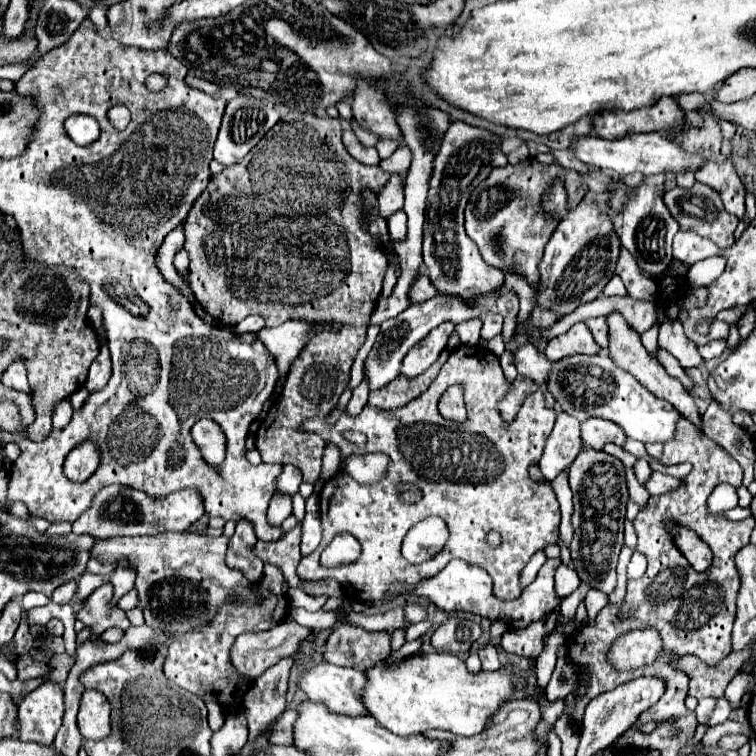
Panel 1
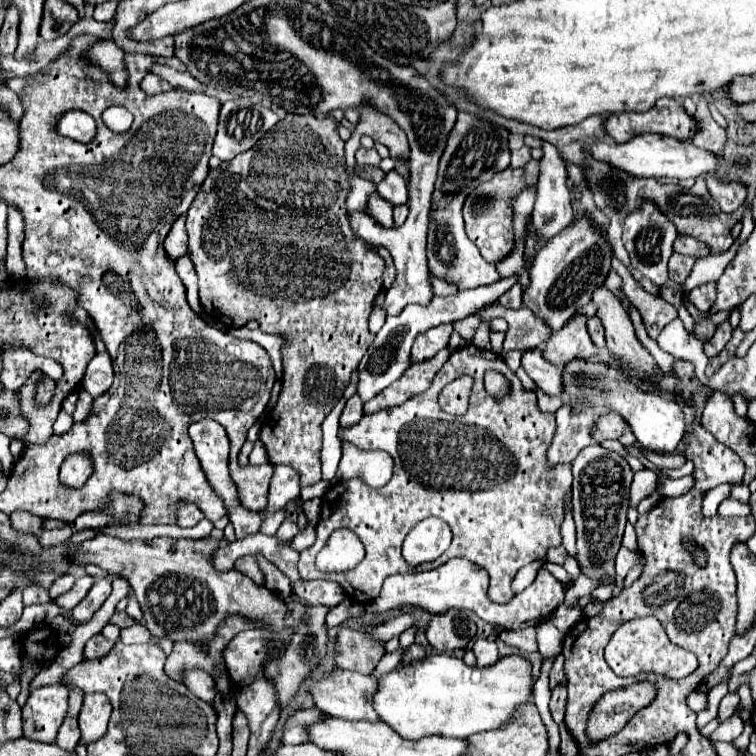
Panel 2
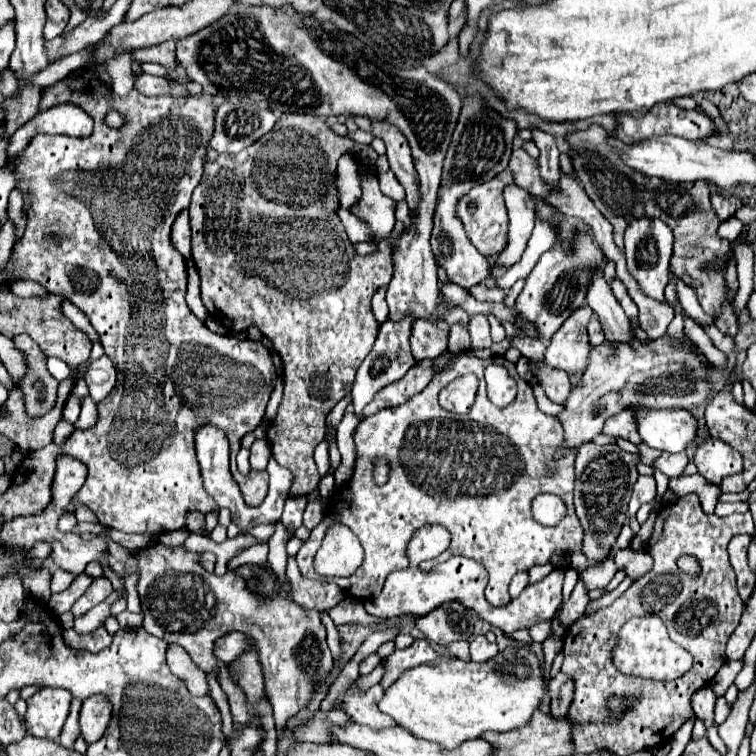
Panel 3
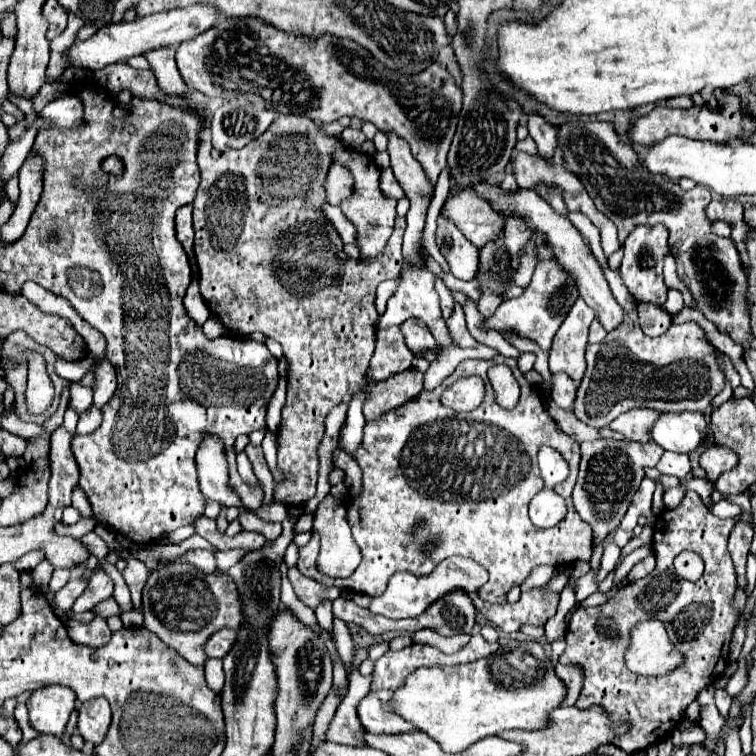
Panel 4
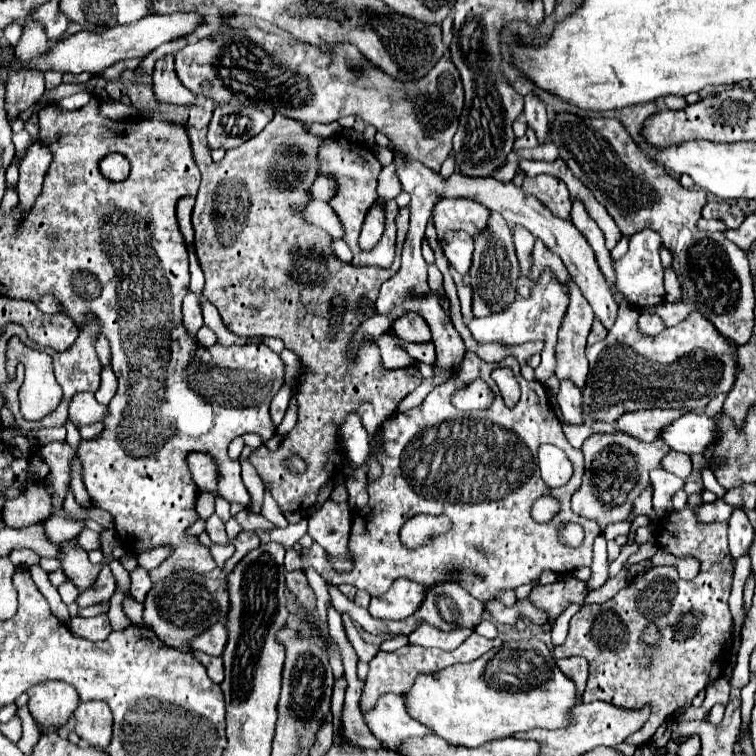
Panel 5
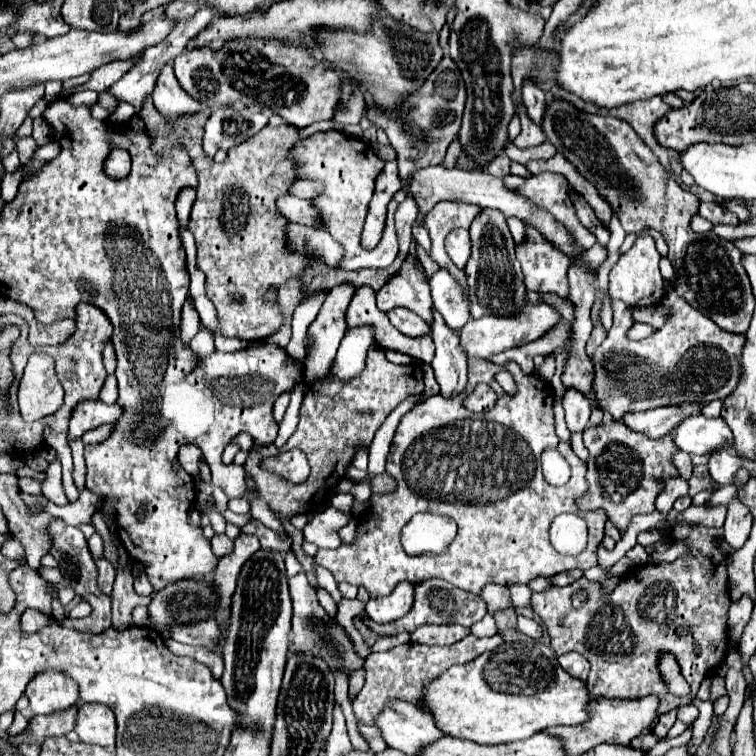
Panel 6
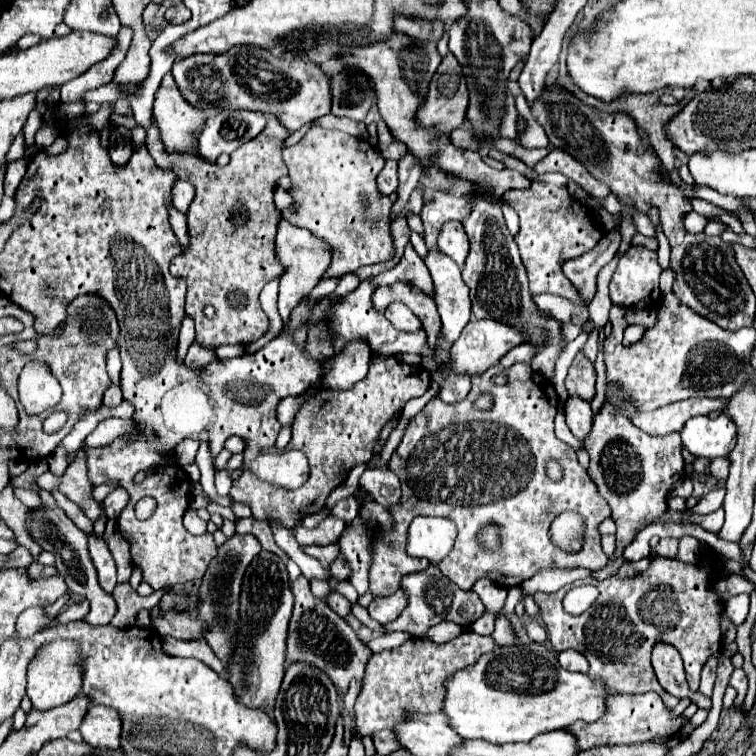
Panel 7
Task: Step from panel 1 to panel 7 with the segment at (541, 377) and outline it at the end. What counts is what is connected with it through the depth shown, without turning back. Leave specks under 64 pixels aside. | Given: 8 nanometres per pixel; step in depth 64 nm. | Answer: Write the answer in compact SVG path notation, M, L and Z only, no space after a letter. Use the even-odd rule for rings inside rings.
M570 396L564 404L564 412L566 412L566 424L570 432L580 440L586 438L594 418L590 404L586 400L580 400L578 396Z

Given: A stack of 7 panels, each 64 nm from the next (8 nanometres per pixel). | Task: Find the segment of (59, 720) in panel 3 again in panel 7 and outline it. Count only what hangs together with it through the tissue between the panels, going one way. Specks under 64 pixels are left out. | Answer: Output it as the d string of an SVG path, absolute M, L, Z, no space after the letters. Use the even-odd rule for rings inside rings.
M52 642L30 662L28 670L28 696L34 710L50 710L76 698L82 688L82 672L78 670L78 646L74 642Z

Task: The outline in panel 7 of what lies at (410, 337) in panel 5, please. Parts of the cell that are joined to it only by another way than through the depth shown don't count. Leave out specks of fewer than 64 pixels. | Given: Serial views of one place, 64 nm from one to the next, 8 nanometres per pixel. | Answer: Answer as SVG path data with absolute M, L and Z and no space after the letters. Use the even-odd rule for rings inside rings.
M394 302L394 306L388 306L386 318L390 320L390 324L394 324L396 330L402 330L402 332L416 332L422 328L422 322L418 320L418 316L402 302Z

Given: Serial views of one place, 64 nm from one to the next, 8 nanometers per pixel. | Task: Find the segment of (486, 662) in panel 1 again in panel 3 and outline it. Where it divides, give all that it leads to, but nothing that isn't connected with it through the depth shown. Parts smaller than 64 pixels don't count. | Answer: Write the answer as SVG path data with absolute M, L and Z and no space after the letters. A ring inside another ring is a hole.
M476 636L474 642L470 644L470 654L472 654L472 662L486 662L490 658L494 658L498 654L498 646L490 644L484 636Z

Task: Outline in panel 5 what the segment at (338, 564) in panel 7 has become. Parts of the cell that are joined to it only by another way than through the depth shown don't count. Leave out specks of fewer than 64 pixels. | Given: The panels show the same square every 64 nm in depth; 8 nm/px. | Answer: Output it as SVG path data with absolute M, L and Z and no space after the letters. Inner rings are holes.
M466 352L462 366L458 368L458 374L454 378L450 378L442 386L434 388L422 400L420 406L390 416L376 430L376 434L370 440L370 454L368 454L366 464L370 462L370 458L378 460L378 464L382 466L382 474L374 482L368 484L368 504L359 509L352 520L350 550L354 554L354 570L348 574L334 574L334 570L330 570L330 566L326 566L326 560L324 560L326 556L322 554L322 548L316 542L310 548L302 548L302 568L306 570L312 566L332 586L352 584L358 590L366 590L370 596L382 596L390 588L390 582L394 582L394 578L398 578L398 576L414 578L414 582L430 584L430 582L444 576L446 564L458 564L466 570L460 586L464 586L474 598L488 602L488 600L494 600L504 590L512 590L512 588L518 588L522 584L536 580L544 570L552 570L552 572L560 574L560 572L570 572L578 566L590 566L590 562L592 562L592 542L600 534L598 524L574 514L570 508L570 496L582 482L582 452L572 448L570 442L566 440L562 426L556 420L554 410L550 406L550 398L548 398L544 384L526 382L520 376L520 364L514 356L504 358L500 364L490 364L490 362L484 362L482 358L478 358L474 352ZM496 366L510 366L514 370L516 380L520 382L522 398L514 408L504 406L502 396L498 394L496 384L490 378L492 368L496 368ZM474 378L486 380L490 384L490 388L494 390L492 406L490 406L490 410L482 410L482 412L458 412L450 404L450 396L454 392L454 386L460 386L460 384L470 382ZM540 444L560 446L566 452L566 456L570 458L570 462L574 466L574 474L564 486L550 490L540 480L540 470L538 470L538 462L536 462L536 458L538 458L536 454L538 454ZM542 494L554 494L562 504L562 512L550 524L538 524L530 516L532 502L536 498L540 498ZM422 512L432 514L432 516L448 516L452 522L452 528L442 536L434 536L434 540L430 544L424 544L424 546L418 546L416 550L410 550L400 542L400 528L404 526L404 522L408 518L422 514ZM568 522L580 524L584 528L584 542L578 548L572 548L572 546L566 546L560 542L558 530L562 524L568 524Z

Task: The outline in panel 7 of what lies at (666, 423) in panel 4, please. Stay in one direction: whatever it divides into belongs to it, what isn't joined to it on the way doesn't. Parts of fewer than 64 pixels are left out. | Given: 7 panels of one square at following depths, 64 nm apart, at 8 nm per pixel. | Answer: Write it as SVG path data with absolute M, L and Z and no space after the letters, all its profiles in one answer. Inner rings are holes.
M726 414L714 420L708 416L694 416L682 426L680 436L684 448L694 456L728 456L734 448L734 422L730 422Z

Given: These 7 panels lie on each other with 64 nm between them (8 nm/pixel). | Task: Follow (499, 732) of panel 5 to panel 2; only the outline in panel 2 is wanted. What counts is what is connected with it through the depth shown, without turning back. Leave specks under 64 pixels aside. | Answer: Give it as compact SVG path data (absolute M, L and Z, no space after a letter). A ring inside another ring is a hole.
M430 654L382 676L372 696L372 706L380 720L406 740L434 734L468 738L476 732L506 726L516 706L532 698L530 684L530 662L522 656L506 656L494 666L472 668L456 656Z

